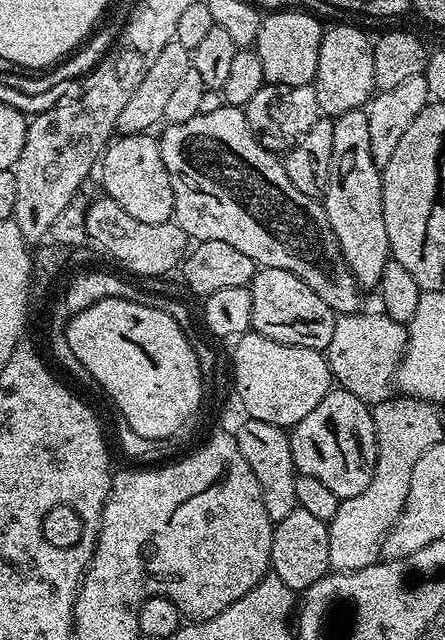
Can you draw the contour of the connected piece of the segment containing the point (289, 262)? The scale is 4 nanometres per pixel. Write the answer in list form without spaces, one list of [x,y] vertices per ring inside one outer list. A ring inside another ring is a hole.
[[[220,106],[214,111],[202,110],[201,114],[191,117],[191,121],[165,123],[160,128],[161,156],[163,165],[167,165],[175,197],[175,222],[190,240],[227,241],[227,245],[247,253],[258,268],[287,269],[287,273],[295,273],[295,277],[299,277],[303,285],[311,285],[337,315],[360,312],[363,288],[355,281],[339,249],[331,221],[327,221],[324,202],[299,193],[299,189],[291,185],[284,162],[255,141],[255,133],[251,133],[251,125],[247,125],[242,108]]]

